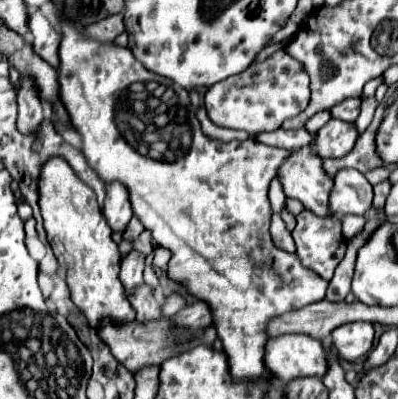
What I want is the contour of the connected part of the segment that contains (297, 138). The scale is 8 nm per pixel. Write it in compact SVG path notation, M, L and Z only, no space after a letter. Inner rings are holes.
M277 128L273 132L255 134L253 138L255 138L255 142L263 142L267 146L279 146L279 148L285 148L285 150L297 150L297 148L311 142L311 134L305 128L299 128L299 130Z

